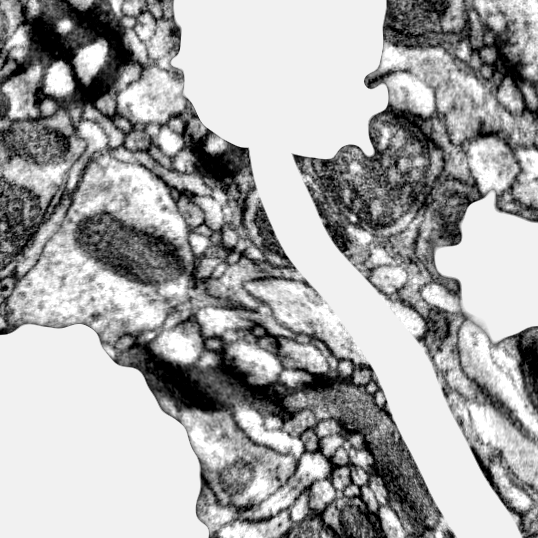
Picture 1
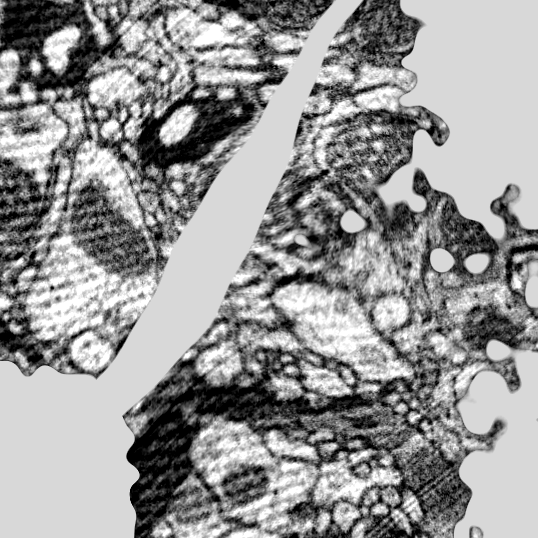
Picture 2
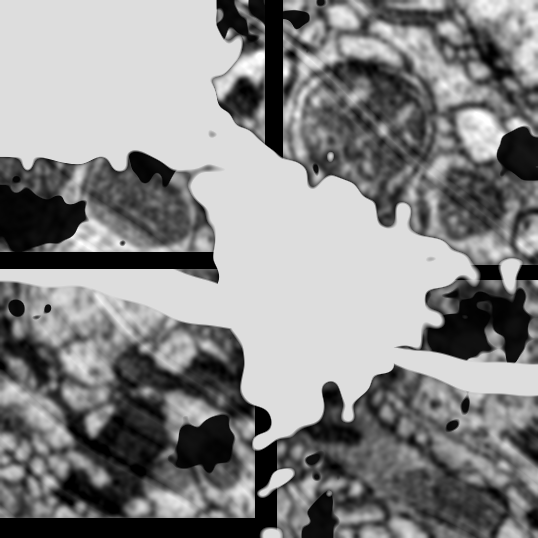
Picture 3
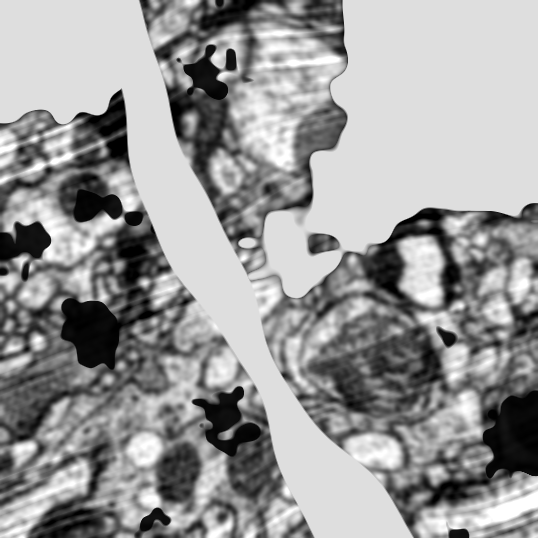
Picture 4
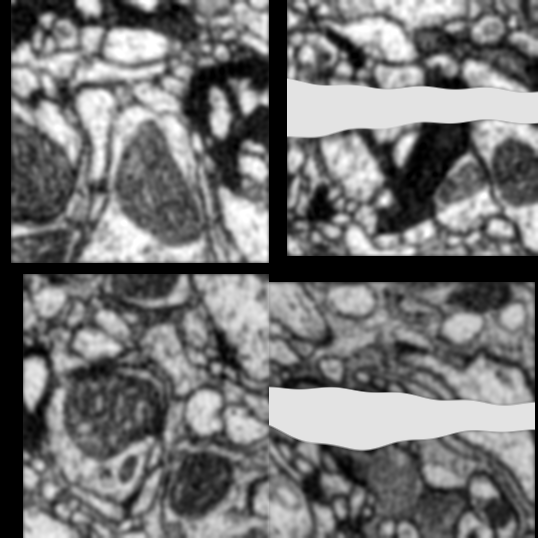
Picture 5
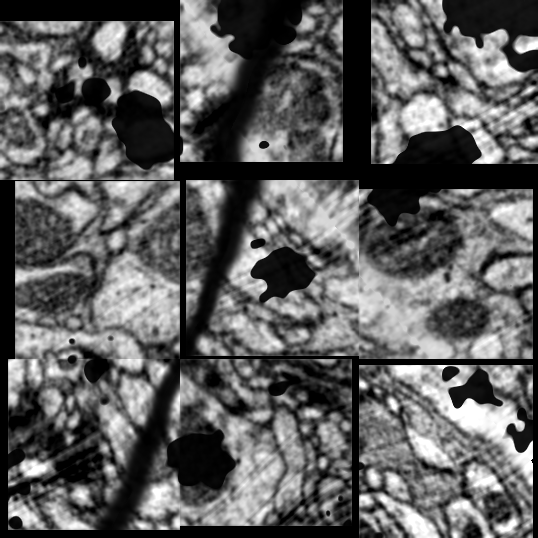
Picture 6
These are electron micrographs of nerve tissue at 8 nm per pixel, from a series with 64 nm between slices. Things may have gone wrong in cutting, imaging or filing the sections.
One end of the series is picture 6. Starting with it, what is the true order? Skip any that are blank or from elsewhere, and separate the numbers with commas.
6, 5, 4, 3, 2, 1

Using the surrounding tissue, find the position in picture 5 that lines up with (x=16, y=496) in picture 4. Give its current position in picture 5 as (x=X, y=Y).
(x=524, y=492)

